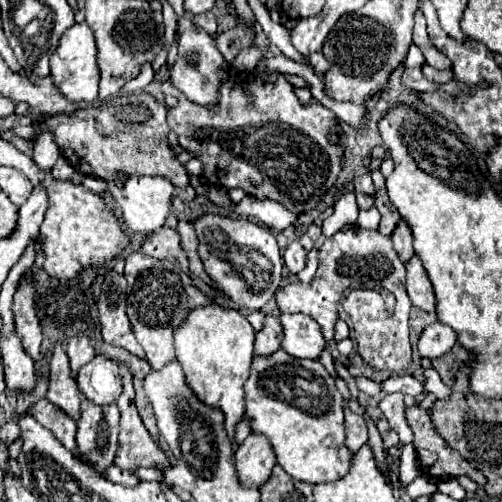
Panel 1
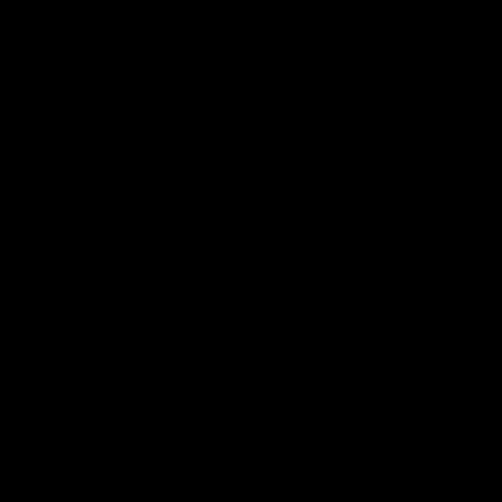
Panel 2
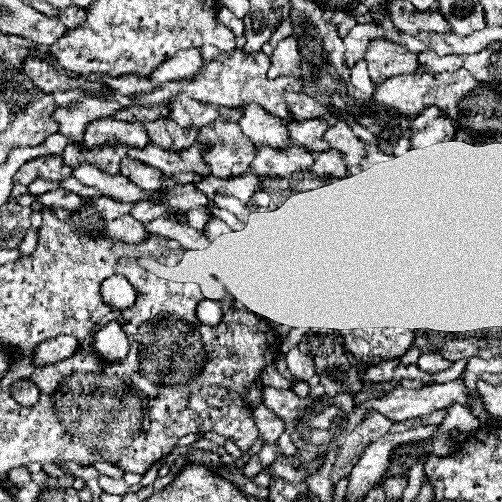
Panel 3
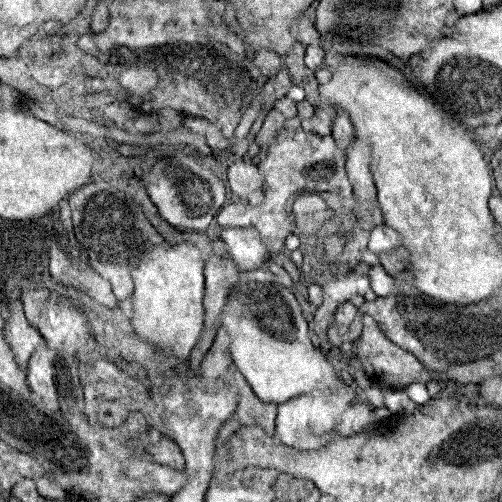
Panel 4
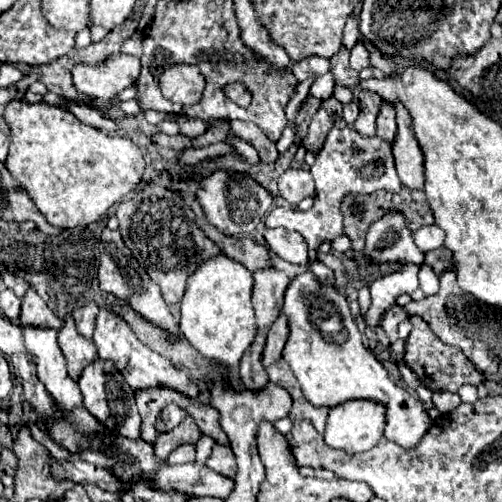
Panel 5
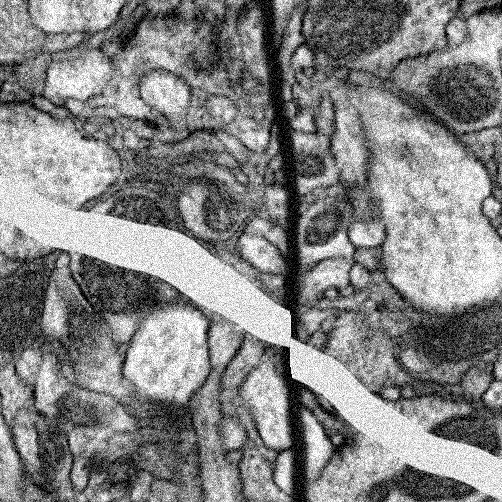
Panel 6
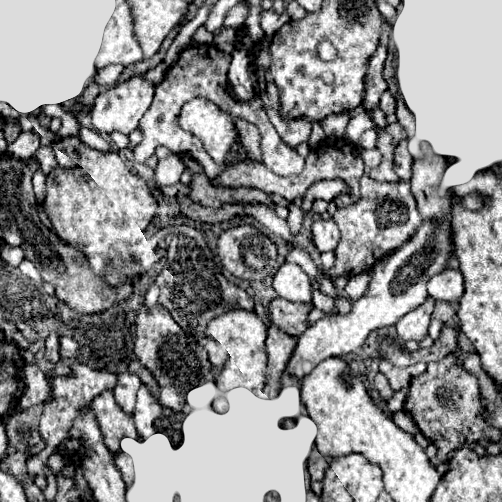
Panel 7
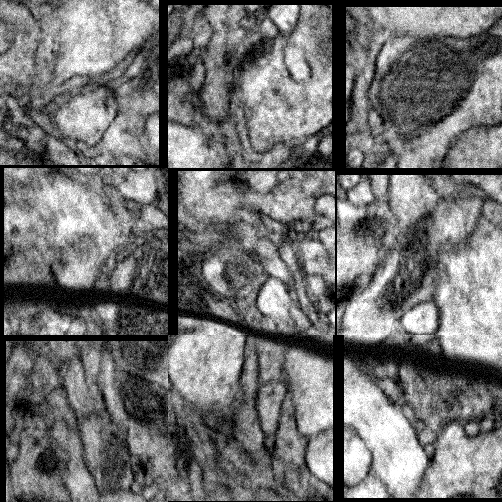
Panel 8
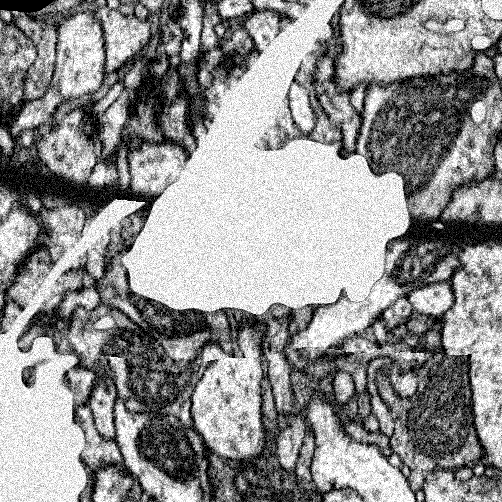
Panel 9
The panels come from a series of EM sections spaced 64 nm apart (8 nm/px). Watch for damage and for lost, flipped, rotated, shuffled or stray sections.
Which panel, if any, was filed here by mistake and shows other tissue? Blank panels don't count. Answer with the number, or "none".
3

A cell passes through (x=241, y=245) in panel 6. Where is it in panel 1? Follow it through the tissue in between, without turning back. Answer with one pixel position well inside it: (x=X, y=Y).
(x=301, y=338)

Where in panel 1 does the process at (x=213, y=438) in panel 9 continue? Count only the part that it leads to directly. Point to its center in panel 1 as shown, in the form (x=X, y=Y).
(x=215, y=346)

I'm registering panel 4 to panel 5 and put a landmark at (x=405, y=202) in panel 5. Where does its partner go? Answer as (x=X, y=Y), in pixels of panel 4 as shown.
(x=357, y=201)

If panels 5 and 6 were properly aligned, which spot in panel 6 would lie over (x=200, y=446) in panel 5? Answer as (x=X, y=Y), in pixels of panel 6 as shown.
(x=137, y=482)

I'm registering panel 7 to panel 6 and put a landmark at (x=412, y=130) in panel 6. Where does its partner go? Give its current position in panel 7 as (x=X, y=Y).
(x=487, y=183)

